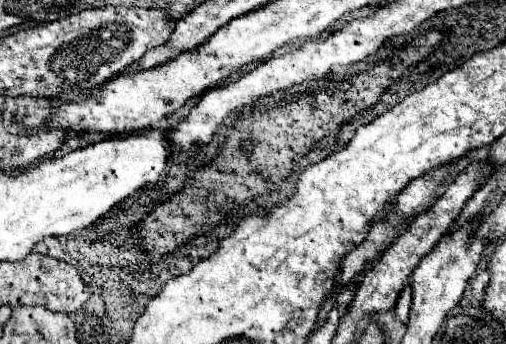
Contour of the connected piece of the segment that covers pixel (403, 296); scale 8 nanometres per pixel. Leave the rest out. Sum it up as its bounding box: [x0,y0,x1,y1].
[394,286,412,322]

